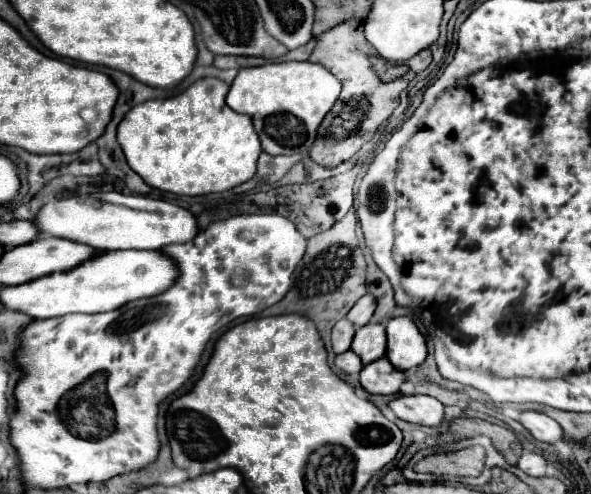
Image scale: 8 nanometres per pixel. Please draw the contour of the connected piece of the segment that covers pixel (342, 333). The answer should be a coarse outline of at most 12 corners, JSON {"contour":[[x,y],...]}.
{"contour":[[347,319],[335,323],[331,343],[335,353],[351,347],[355,335],[353,323]]}

